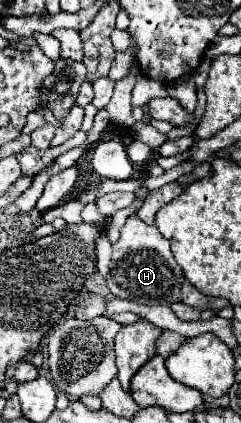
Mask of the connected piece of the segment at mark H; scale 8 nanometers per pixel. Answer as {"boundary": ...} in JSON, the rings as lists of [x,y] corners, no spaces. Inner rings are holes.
{"boundary":[[[132,213],[120,229],[120,239],[112,243],[112,273],[104,281],[110,293],[120,299],[142,299],[150,305],[176,303],[184,279],[186,277],[170,251],[170,241],[164,239],[156,227],[146,225]]]}

